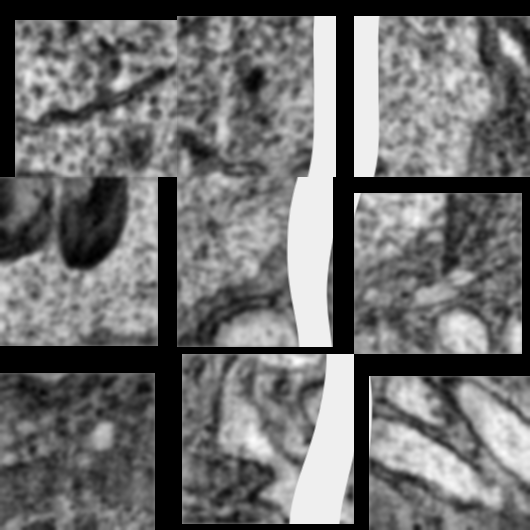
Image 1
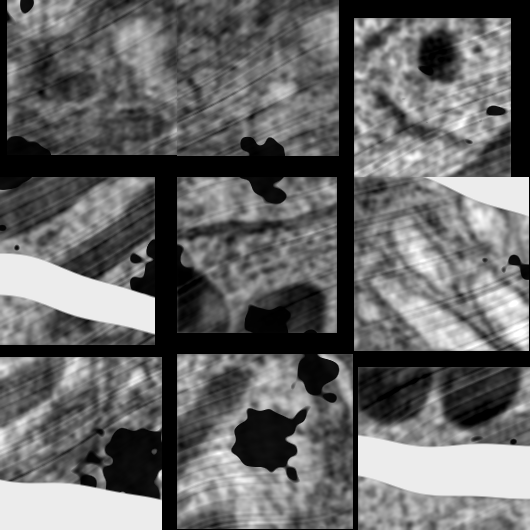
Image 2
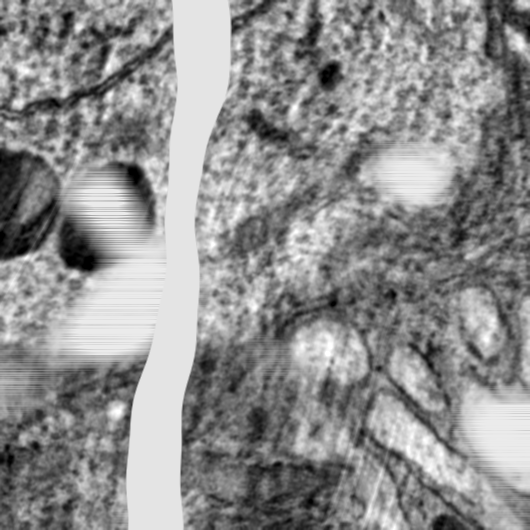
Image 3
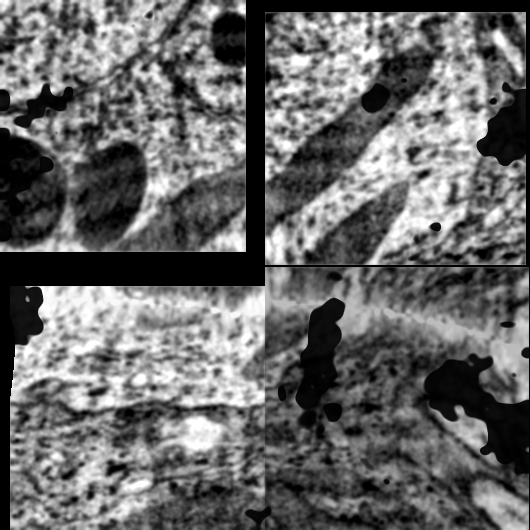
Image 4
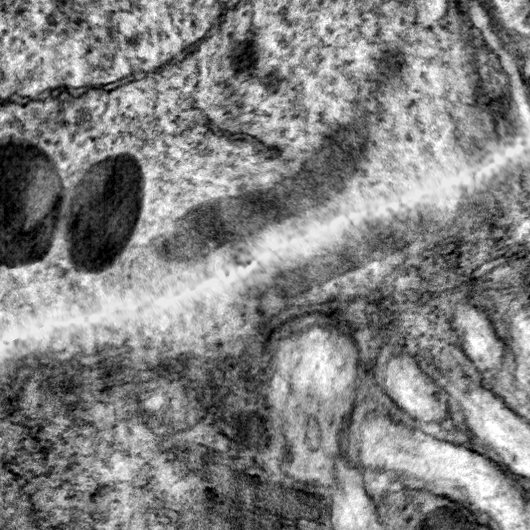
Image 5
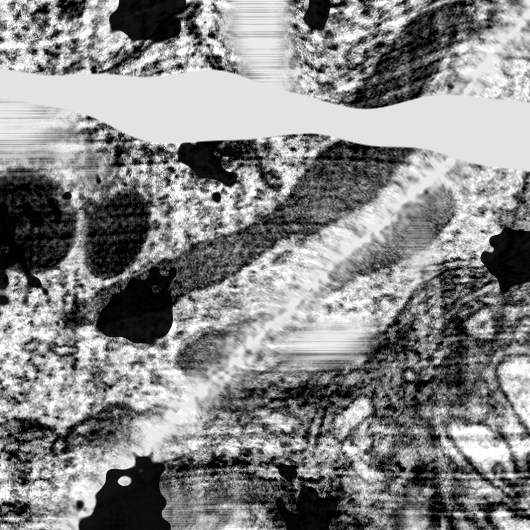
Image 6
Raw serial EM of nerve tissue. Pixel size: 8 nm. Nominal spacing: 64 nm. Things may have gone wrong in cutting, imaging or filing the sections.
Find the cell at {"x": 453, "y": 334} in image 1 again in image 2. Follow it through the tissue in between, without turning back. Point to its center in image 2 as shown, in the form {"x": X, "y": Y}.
{"x": 485, "y": 222}

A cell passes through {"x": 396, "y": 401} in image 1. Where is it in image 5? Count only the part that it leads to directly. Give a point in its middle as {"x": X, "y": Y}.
{"x": 404, "y": 380}

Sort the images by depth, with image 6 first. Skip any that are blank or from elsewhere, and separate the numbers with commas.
6, 4, 2, 5, 3, 1

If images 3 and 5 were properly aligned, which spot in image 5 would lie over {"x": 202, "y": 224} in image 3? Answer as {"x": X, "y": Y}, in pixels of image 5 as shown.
{"x": 159, "y": 205}

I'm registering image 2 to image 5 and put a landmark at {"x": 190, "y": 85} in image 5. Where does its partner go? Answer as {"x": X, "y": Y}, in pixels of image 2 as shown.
{"x": 378, "y": 78}

